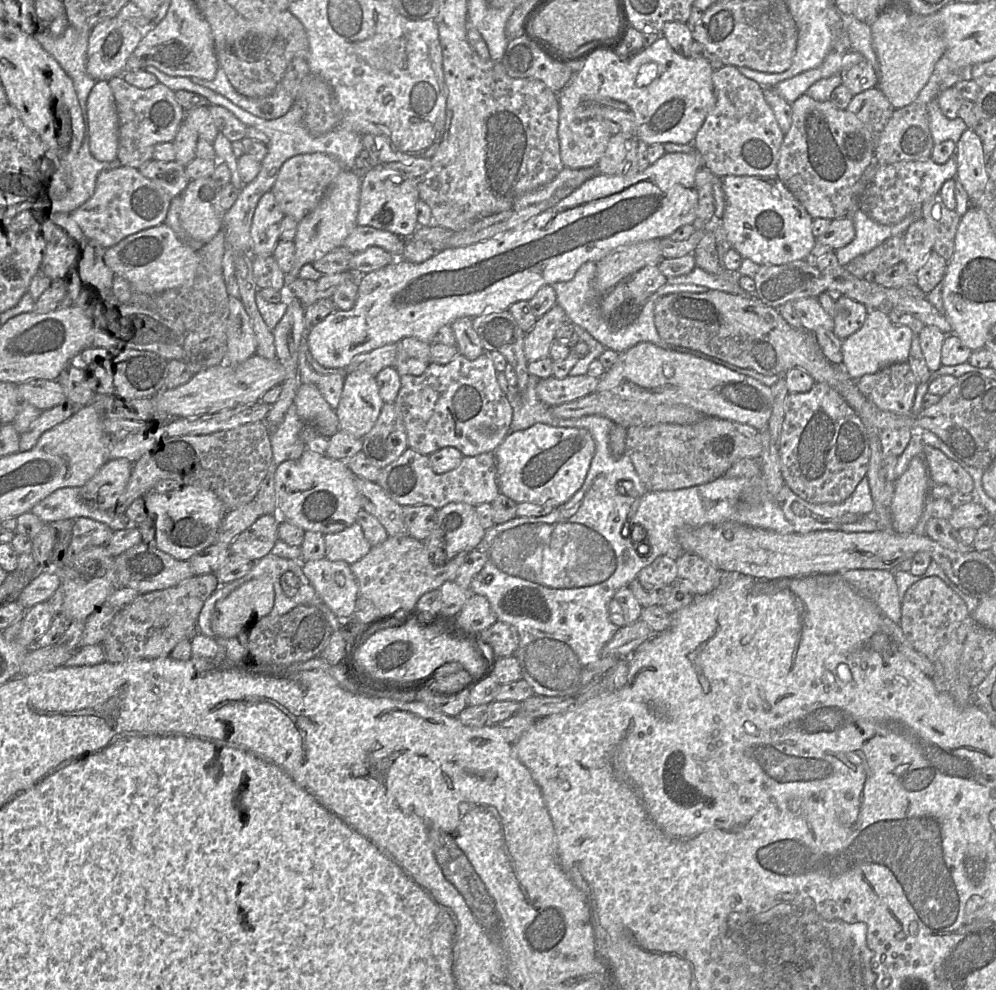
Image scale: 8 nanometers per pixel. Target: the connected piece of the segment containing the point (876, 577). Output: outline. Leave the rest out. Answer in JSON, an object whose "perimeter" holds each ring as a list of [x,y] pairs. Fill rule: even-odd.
{"perimeter":[[[931,560],[930,565],[925,573],[919,576],[915,576],[910,572],[903,572],[901,570],[894,572],[892,570],[884,569],[849,569],[842,572],[843,573],[841,574],[843,577],[847,579],[857,591],[867,596],[876,604],[883,616],[886,616],[889,620],[897,624],[900,624],[901,618],[901,599],[903,598],[907,589],[915,582],[930,576],[937,576],[941,578],[945,584],[964,601],[970,613],[977,608],[980,602],[978,599],[962,592],[954,583],[952,583],[944,574],[940,565],[934,560]]]}

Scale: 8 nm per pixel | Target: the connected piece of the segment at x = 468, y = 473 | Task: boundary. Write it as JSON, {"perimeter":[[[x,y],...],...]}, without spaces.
{"perimeter":[[[408,447],[396,460],[381,469],[376,483],[400,505],[430,505],[435,509],[451,502],[464,502],[473,506],[491,503],[501,494],[496,459],[492,452],[463,456],[457,467],[437,474],[430,465],[428,455]]]}

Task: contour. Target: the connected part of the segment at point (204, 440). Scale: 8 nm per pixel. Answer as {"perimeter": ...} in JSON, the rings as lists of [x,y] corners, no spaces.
{"perimeter":[[[265,421],[248,423],[248,424],[238,426],[233,429],[219,431],[219,432],[215,432],[215,433],[207,434],[207,435],[184,435],[184,436],[177,436],[177,437],[172,437],[172,438],[166,439],[166,440],[158,443],[157,445],[155,445],[152,449],[150,449],[148,452],[146,452],[137,462],[135,462],[133,464],[131,477],[130,477],[130,480],[128,482],[124,492],[119,497],[114,509],[108,510],[108,511],[113,512],[114,514],[124,513],[125,510],[129,507],[129,505],[135,499],[137,499],[139,497],[143,497],[146,492],[148,492],[151,489],[154,489],[154,486],[157,482],[159,482],[160,480],[163,480],[163,479],[177,480],[180,483],[182,483],[184,486],[196,486],[199,488],[210,490],[219,497],[219,499],[223,502],[225,508],[228,511],[234,510],[237,507],[239,507],[243,504],[249,503],[255,499],[256,494],[259,490],[259,487],[260,487],[263,479],[265,478],[265,476],[268,472],[269,466],[272,462],[272,455],[273,455],[273,452],[272,452],[272,446],[271,446],[270,438],[269,438],[269,431],[268,431]]]}

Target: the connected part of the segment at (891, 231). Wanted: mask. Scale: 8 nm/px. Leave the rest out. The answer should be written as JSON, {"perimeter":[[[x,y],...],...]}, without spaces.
{"perimeter":[[[861,209],[854,210],[850,217],[854,223],[855,237],[850,244],[835,251],[841,266],[846,266],[857,256],[870,252],[888,238],[904,235],[909,225],[920,216],[908,215],[895,225],[879,224]]]}

